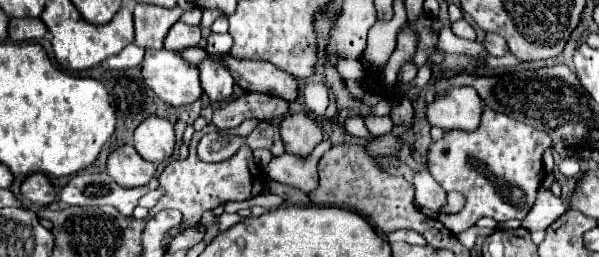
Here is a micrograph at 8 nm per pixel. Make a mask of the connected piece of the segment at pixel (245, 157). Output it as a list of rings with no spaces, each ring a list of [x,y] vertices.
[[[206,125],[200,133],[194,133],[192,137],[192,145],[190,145],[190,155],[186,161],[182,159],[172,159],[168,161],[166,169],[160,173],[158,183],[160,187],[164,187],[165,194],[158,203],[150,209],[150,214],[155,215],[160,209],[178,209],[184,215],[184,221],[188,225],[196,225],[202,217],[204,211],[213,210],[229,201],[246,201],[252,199],[252,171],[254,171],[254,195],[260,193],[260,171],[254,163],[252,157],[252,149],[248,145],[242,145],[230,159],[222,161],[222,163],[204,163],[198,159],[196,147],[198,141],[202,139],[202,135],[216,131],[214,125]]]

